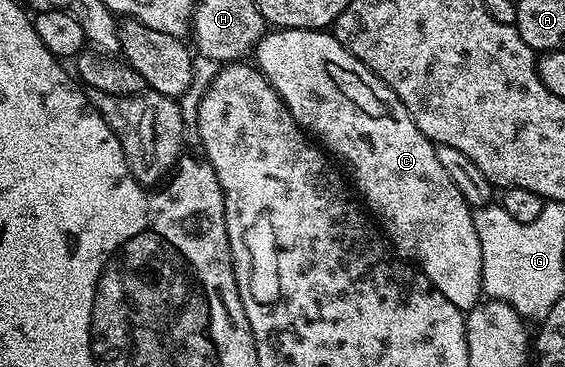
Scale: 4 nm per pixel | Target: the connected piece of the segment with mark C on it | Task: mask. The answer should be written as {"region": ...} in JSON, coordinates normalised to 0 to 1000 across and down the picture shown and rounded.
{"region":[[[579,79],[474,82],[464,112],[451,125],[448,172],[483,232],[538,360],[556,371],[595,436],[609,433],[614,441],[614,455],[628,485],[632,520],[635,507],[639,542],[642,529],[641,550],[674,610],[697,681],[738,722],[749,749],[759,755],[765,777],[789,815],[802,820],[802,831],[809,831],[812,847],[825,853],[850,823],[855,804],[851,657],[844,657],[837,569],[823,548],[823,537],[816,537],[816,515],[802,504],[802,482],[788,471],[781,439],[773,439],[772,392],[756,379],[745,351],[738,351],[731,319],[722,308],[719,286],[706,272],[703,253],[696,253],[696,243],[688,243],[688,232],[681,232],[681,221],[662,204],[637,161],[625,155],[625,144],[618,144],[618,134],[611,134],[604,112],[596,112]]]}

